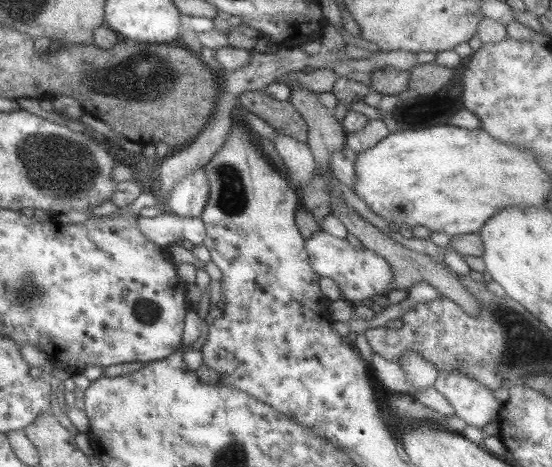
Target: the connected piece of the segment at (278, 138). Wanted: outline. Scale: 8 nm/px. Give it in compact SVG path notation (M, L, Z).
M278 128L275 136L271 139L280 159L290 171L287 179L298 191L306 185L311 177L316 174L316 163L307 146L307 142L301 142L292 136L283 134Z

